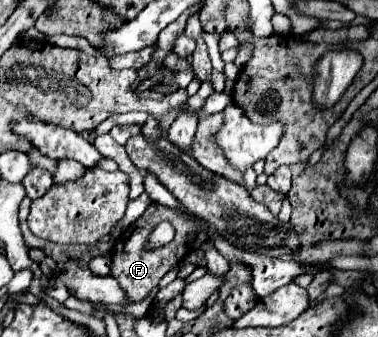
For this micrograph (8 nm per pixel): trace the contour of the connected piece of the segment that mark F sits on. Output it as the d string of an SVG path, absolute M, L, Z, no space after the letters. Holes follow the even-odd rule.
M152 202L146 208L146 212L130 228L126 228L126 232L122 232L122 236L116 240L114 252L112 252L112 276L122 284L122 288L126 290L126 294L130 296L132 302L146 298L150 290L158 288L160 278L184 260L184 252L190 252L190 248L192 248L190 236L196 232L204 232L204 228L206 228L206 220L192 216L192 214L186 216L186 212L182 212L182 210L174 210L174 208L162 206L158 202ZM164 220L174 226L174 230L176 230L174 240L166 246L156 248L156 250L146 248L152 230Z

